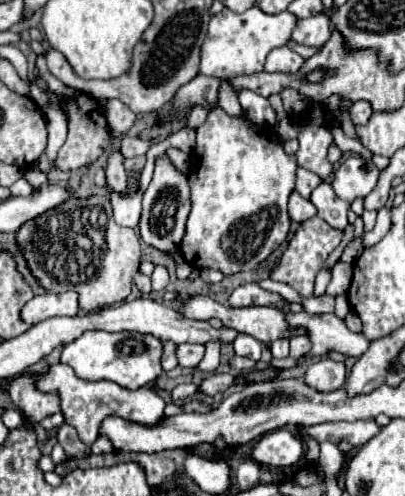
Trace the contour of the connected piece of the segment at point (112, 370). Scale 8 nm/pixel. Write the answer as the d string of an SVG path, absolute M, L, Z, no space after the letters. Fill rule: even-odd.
M85 331L81 337L77 337L75 341L63 347L61 363L73 367L75 375L81 379L87 379L87 381L107 379L127 389L139 389L149 385L163 373L159 363L161 353L163 353L163 345L153 335L131 333L131 331L119 331L119 333Z

